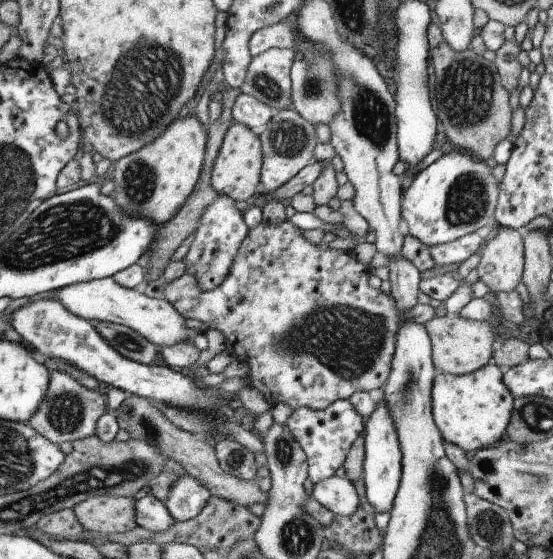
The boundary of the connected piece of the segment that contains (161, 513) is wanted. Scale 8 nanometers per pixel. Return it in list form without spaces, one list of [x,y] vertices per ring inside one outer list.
[[[146,492],[134,498],[135,524],[149,532],[163,532],[176,522],[171,520],[166,506],[153,495]]]

